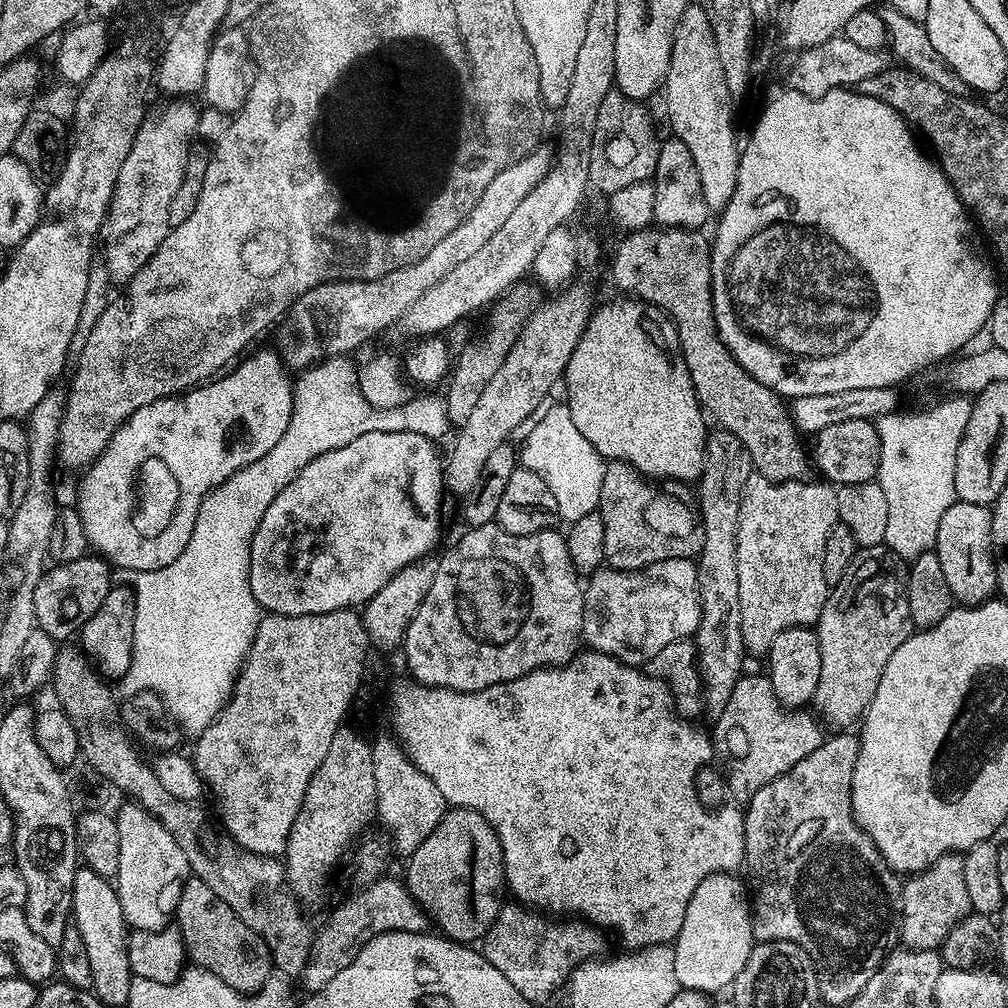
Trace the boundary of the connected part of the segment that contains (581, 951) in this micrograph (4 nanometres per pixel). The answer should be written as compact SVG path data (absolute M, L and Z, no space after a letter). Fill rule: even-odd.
M511 903L501 907L498 918L484 935L482 951L490 966L502 970L510 986L514 986L522 998L540 1006L569 983L572 971L579 964L603 953L600 951L604 948L605 933L599 927L576 918L549 918L531 907Z

